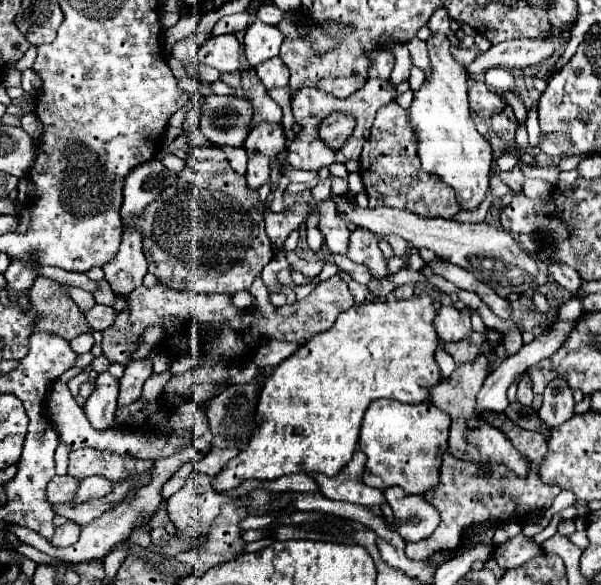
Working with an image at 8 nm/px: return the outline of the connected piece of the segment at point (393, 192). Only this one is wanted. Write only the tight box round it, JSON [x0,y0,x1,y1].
[360,102,460,218]

